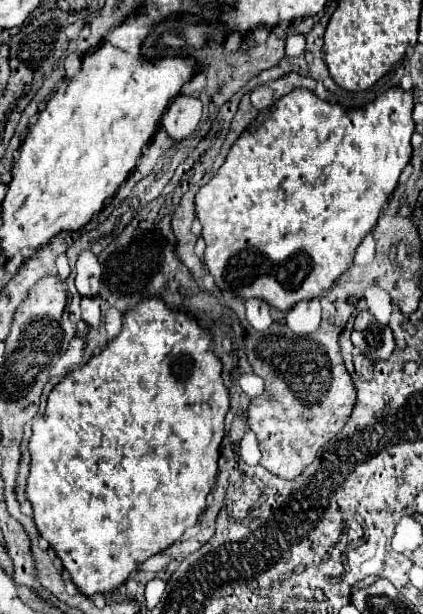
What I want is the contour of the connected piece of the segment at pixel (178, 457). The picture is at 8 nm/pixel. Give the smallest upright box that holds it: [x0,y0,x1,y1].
[27,298,229,596]

